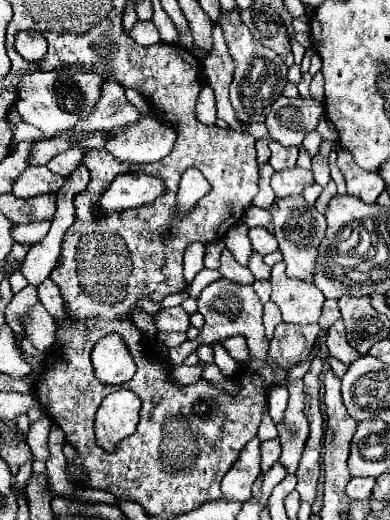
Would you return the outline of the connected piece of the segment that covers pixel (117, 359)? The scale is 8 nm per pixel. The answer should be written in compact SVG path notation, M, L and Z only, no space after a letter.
M118 333L102 337L94 345L94 373L102 383L122 385L136 371L134 359Z

